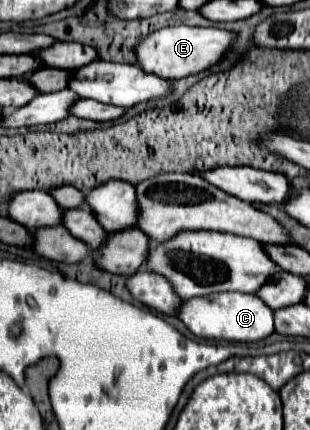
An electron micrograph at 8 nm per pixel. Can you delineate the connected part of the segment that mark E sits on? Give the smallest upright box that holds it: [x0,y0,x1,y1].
[134,26,232,78]

